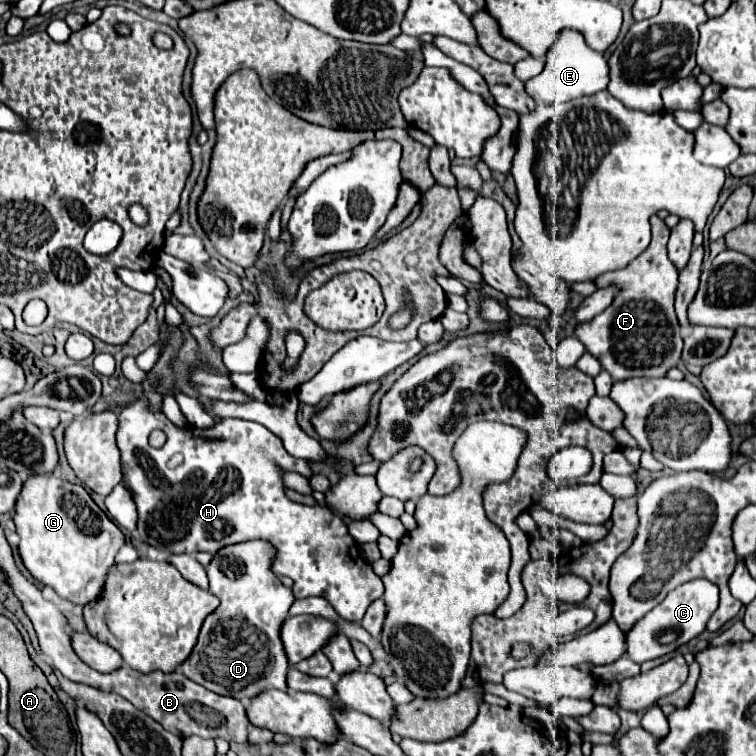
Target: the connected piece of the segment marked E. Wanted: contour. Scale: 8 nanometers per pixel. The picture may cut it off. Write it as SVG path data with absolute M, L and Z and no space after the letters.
M563 30L557 38L557 42L547 52L547 64L545 70L525 82L527 94L535 102L569 102L581 96L591 96L599 90L605 90L607 86L607 60L601 52L595 52L589 48L583 40L583 36L575 30Z

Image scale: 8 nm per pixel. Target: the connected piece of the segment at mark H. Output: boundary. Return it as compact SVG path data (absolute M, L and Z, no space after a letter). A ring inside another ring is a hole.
M135 400L119 414L117 446L121 452L123 486L131 492L139 512L137 530L141 538L157 546L157 550L167 550L171 554L191 554L199 550L217 552L227 544L263 538L277 548L273 570L279 576L293 578L295 598L323 596L339 616L361 622L369 604L383 596L383 582L371 570L371 564L361 558L357 542L347 532L347 524L331 516L327 508L305 506L287 496L283 472L301 472L301 476L311 478L313 470L309 460L293 458L285 450L283 440L263 424L235 418L217 420L213 428L205 430L195 426L179 428L163 412L149 412L145 400ZM153 430L163 430L167 434L165 446L153 448L149 444L149 434Z

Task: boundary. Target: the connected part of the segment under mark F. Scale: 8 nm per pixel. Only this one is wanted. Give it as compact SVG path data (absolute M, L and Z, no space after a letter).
M651 216L651 232L651 244L643 254L631 260L625 268L605 272L593 280L597 288L615 286L617 294L609 308L591 322L575 328L575 334L585 344L587 352L601 362L613 380L625 380L631 376L665 376L671 366L677 366L679 350L683 348L679 322L673 310L677 268L667 256L669 228L659 216Z

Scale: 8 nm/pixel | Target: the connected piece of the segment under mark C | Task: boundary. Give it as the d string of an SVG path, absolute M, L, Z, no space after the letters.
M691 580L687 584L681 584L679 588L671 590L661 604L657 604L651 612L647 612L627 634L627 654L637 664L643 664L647 660L665 656L679 648L681 644L687 644L691 638L699 636L705 630L707 620L715 612L719 604L719 590L709 580Z

